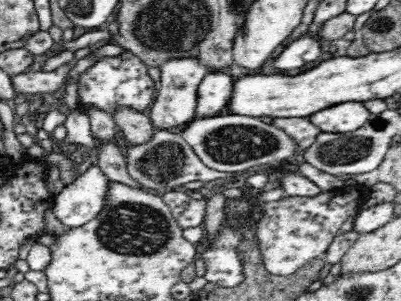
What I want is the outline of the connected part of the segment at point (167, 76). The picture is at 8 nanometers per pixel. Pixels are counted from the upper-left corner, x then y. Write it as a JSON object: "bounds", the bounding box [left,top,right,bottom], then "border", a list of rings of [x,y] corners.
{"bounds":[149,58,209,130],"border":[[[196,58],[170,59],[161,62],[159,68],[162,87],[158,89],[158,95],[150,109],[149,117],[155,129],[177,130],[195,118],[198,87],[202,79],[209,73],[209,69],[202,66],[202,63]]]}

